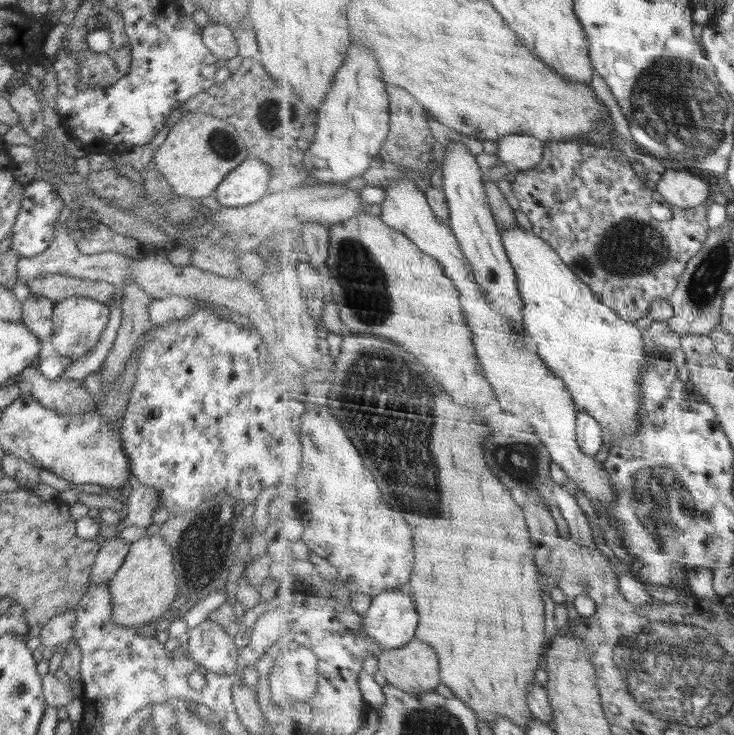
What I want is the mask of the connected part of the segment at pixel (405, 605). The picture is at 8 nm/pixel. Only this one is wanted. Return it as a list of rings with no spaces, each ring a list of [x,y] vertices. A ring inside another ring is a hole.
[[[383,592],[373,598],[364,618],[366,629],[384,650],[405,647],[416,638],[418,606],[404,592]]]

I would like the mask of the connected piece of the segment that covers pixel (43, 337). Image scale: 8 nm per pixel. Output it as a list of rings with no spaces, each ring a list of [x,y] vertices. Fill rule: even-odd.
[[[30,295],[22,302],[22,320],[41,344],[51,340],[55,302],[40,295]]]

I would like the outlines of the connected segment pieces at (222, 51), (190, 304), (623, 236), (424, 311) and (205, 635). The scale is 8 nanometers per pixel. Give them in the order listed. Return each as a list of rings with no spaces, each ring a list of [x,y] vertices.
[[[208,22],[201,30],[204,46],[217,56],[226,60],[234,58],[239,52],[239,46],[235,34],[224,24]]]
[[[170,295],[163,299],[153,299],[149,304],[149,317],[153,326],[164,326],[173,320],[186,320],[195,310],[195,301]]]
[[[582,140],[557,142],[547,142],[545,148],[545,158],[536,167],[527,171],[516,171],[517,178],[513,182],[513,189],[516,196],[520,199],[521,209],[530,218],[533,223],[533,231],[540,237],[544,237],[560,254],[561,257],[570,265],[574,272],[581,277],[582,280],[589,284],[597,297],[610,305],[624,320],[630,322],[638,322],[640,318],[648,317],[651,314],[651,308],[658,299],[669,299],[677,290],[685,270],[689,267],[693,258],[705,247],[705,242],[709,239],[711,230],[710,222],[708,222],[708,207],[709,203],[701,204],[694,208],[682,208],[672,206],[673,218],[668,221],[660,221],[652,216],[650,206],[654,202],[665,202],[665,198],[658,192],[646,186],[644,180],[636,174],[636,170],[632,168],[630,159],[619,151],[615,151],[610,146],[597,146],[590,143],[584,143]]]
[[[361,211],[350,220],[331,225],[330,228],[332,230],[330,252],[332,254],[330,254],[330,260],[328,260],[330,270],[327,270],[327,273],[333,282],[333,300],[341,306],[342,320],[344,320],[346,328],[351,328],[350,333],[357,330],[358,333],[383,336],[400,342],[406,350],[410,350],[412,354],[416,354],[430,368],[430,372],[440,380],[440,384],[446,388],[446,392],[450,392],[454,396],[454,400],[458,400],[458,404],[466,404],[466,408],[486,410],[486,406],[492,400],[496,400],[496,394],[494,394],[494,388],[492,388],[493,384],[486,380],[486,374],[484,374],[485,368],[480,364],[481,360],[478,360],[478,356],[476,356],[478,352],[476,352],[476,346],[474,346],[474,340],[472,340],[474,334],[472,334],[472,330],[468,326],[467,314],[462,304],[461,292],[458,290],[457,284],[445,273],[440,261],[436,260],[434,256],[430,256],[430,253],[424,252],[410,237],[398,231],[396,228],[392,228],[380,216],[372,216]]]
[[[211,620],[202,621],[196,628],[188,631],[191,658],[208,671],[216,675],[232,675],[240,671],[237,662],[239,650],[234,645],[233,632],[224,626],[220,626]]]

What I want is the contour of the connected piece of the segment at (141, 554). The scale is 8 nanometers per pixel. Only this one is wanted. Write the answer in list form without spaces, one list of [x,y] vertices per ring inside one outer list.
[[[158,533],[130,544],[124,563],[108,583],[115,623],[134,628],[157,623],[158,618],[172,606],[177,597],[178,585],[173,562],[171,548]]]

